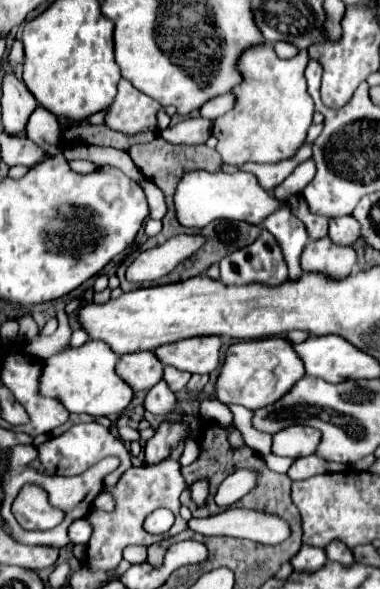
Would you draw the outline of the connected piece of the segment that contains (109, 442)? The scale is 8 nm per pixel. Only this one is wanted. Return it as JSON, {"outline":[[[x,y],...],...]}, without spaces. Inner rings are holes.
{"outline":[[[80,423],[80,425],[74,425],[66,433],[62,433],[58,439],[48,439],[48,441],[40,443],[36,449],[38,449],[40,461],[44,465],[44,471],[52,473],[52,475],[79,475],[90,469],[92,465],[96,465],[104,457],[110,457],[110,455],[118,457],[120,459],[120,467],[116,471],[108,473],[104,479],[105,485],[116,483],[116,479],[120,479],[120,475],[128,467],[132,467],[130,453],[122,445],[122,441],[116,439],[106,427],[102,427],[98,423]]]}

